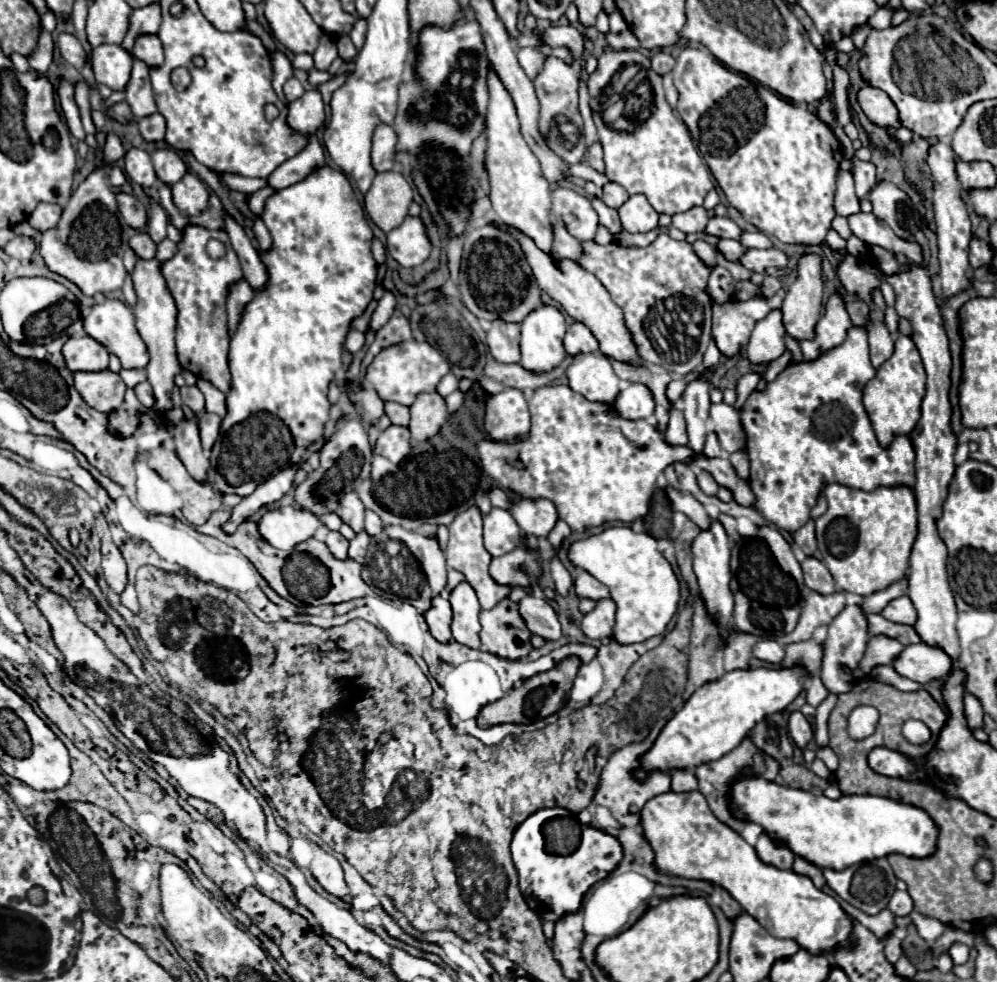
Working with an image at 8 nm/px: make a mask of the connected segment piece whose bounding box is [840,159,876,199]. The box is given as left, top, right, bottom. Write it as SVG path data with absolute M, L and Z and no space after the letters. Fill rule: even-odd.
M844 159L840 163L842 169L850 171L856 183L856 195L862 199L868 195L868 191L876 185L876 169L870 161L860 161L860 159Z

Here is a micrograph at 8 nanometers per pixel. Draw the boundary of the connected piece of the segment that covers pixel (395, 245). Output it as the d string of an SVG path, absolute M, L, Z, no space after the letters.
M406 217L404 223L386 235L388 253L406 269L422 265L430 255L430 239L420 217Z

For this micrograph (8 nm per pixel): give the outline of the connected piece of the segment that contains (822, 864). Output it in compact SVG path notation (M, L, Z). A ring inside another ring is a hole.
M752 775L738 777L730 785L728 807L736 819L760 825L772 841L786 845L794 855L820 869L846 869L860 861L886 857L890 853L926 857L934 851L938 835L928 813L888 797L844 795L832 801L824 795L812 795Z

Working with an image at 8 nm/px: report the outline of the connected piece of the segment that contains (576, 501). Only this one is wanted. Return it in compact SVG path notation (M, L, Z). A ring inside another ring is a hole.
M568 385L540 387L528 401L528 409L532 415L532 427L524 441L498 443L484 439L478 443L482 467L502 489L516 491L520 497L548 497L556 505L558 517L566 517L566 523L576 533L582 533L586 527L600 527L602 523L632 523L634 519L644 517L648 513L650 495L654 491L658 473L662 473L674 461L694 461L700 469L706 469L718 481L718 485L732 491L732 497L738 505L754 507L756 503L750 483L736 475L728 459L706 459L704 455L692 453L688 447L672 447L662 439L662 433L656 429L656 425L650 425L644 419L624 421L610 413L608 405L592 403L580 393L572 391ZM516 461L520 461L522 467L516 467Z

